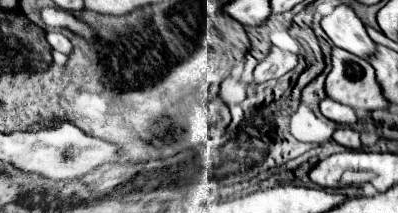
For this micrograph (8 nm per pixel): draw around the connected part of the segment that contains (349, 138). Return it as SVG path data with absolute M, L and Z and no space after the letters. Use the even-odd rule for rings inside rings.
M347 126L337 128L337 130L335 130L335 134L333 134L333 140L335 140L335 142L339 142L341 146L345 146L345 148L351 148L351 150L361 148L359 132L357 132L357 130L353 130L353 128L347 128Z

